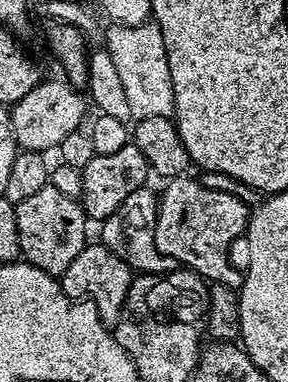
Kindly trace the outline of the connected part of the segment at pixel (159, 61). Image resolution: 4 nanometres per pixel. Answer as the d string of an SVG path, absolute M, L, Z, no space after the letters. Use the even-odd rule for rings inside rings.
M154 22L138 26L112 26L106 32L106 49L114 60L133 121L151 117L171 117L176 111L174 86L170 78L170 62L166 58L166 46L162 30Z

